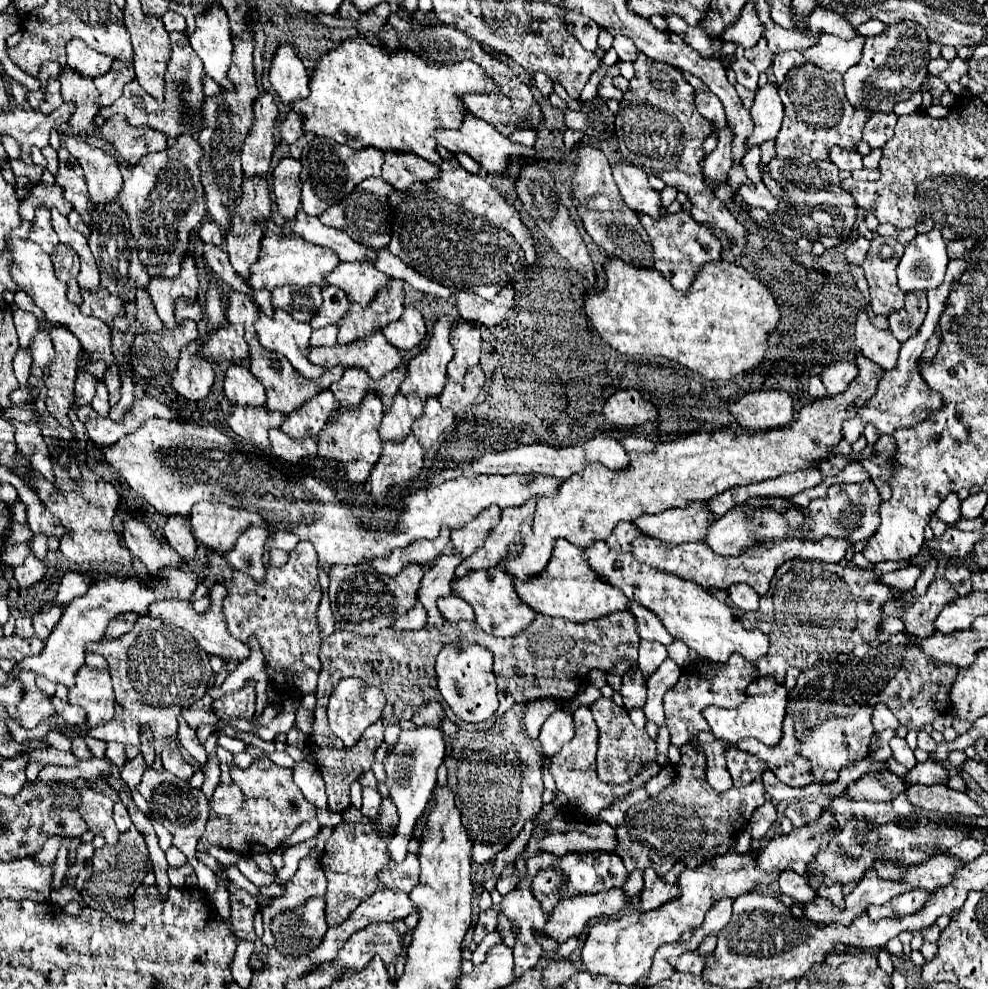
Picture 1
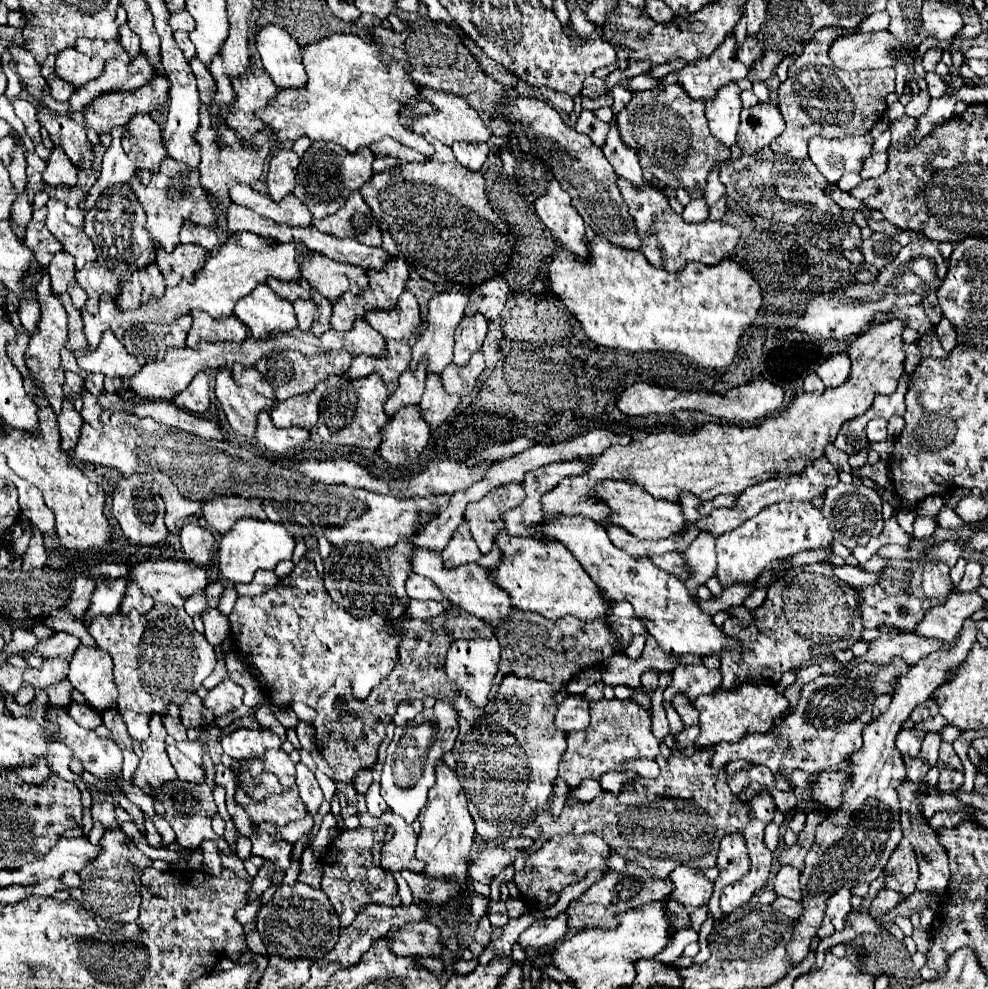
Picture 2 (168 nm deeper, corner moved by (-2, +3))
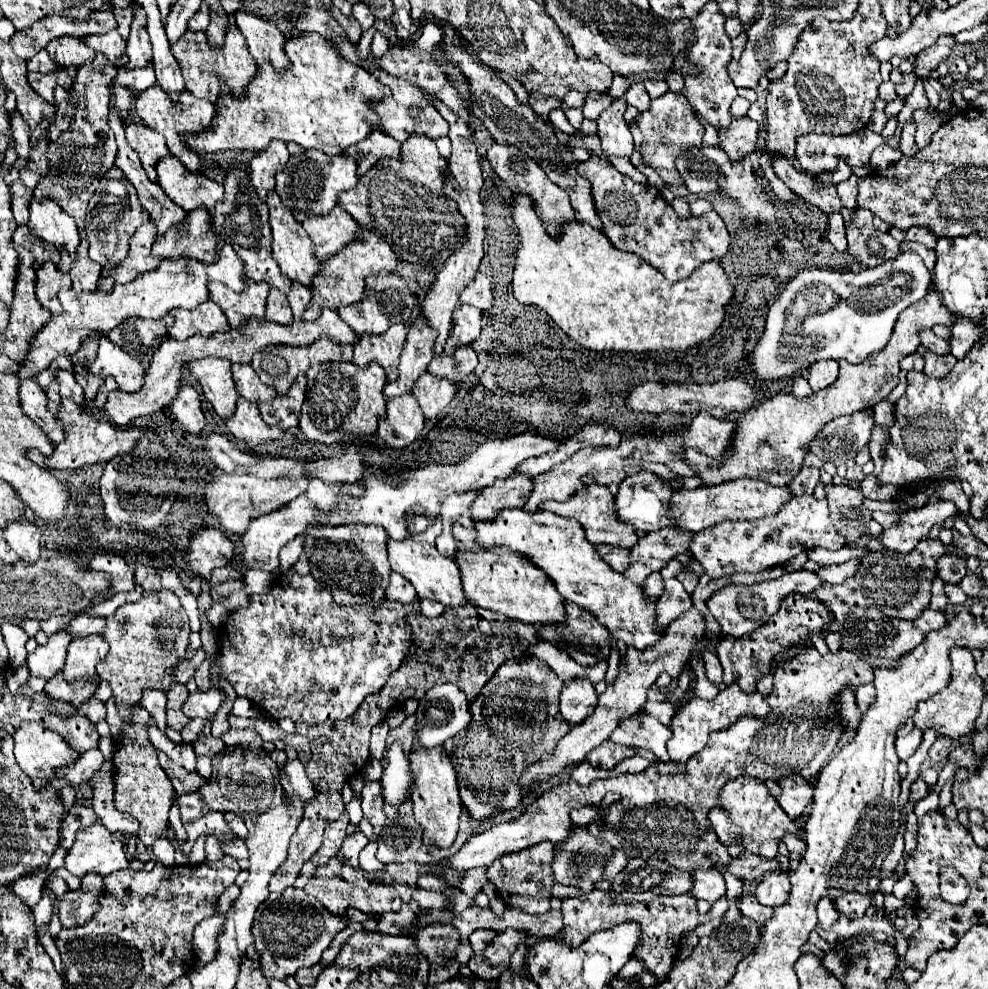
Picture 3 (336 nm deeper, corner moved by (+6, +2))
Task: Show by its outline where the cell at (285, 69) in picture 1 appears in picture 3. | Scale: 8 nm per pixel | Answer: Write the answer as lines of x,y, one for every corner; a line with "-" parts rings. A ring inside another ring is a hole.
238,11
234,19
238,29
244,33
248,49
258,65
270,63
278,71
286,71
290,67
288,57
284,53
286,39
274,23
264,21
250,11

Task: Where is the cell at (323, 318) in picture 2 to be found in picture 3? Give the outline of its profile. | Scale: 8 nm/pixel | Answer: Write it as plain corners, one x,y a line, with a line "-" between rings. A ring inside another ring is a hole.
292,281
292,289
288,293
288,303
290,303
292,311
294,311
296,321
302,319
302,313
306,311
306,307
310,303
310,297
312,297
312,293
310,293
310,289
306,285
298,285
298,281

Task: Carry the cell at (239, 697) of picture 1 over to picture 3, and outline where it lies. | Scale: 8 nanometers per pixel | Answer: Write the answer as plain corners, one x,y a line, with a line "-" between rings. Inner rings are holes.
198,689
194,693
188,693
188,699
182,705
182,713
190,719
202,717
202,719
212,719
216,709
222,705
224,693
218,689

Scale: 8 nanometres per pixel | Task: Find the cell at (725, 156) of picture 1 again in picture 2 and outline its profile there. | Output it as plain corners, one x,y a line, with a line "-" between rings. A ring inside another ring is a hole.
730,82
716,92
716,98
706,102
706,118
710,124
710,132
724,144
732,146
736,142
736,132
740,124
740,88

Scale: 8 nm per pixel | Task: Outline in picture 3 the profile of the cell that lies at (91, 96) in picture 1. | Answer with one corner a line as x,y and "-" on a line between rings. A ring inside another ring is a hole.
58,37
58,41
50,41
46,45
46,51
56,59
56,63
66,69
70,65
84,65
94,59
94,49
88,45
82,45
82,39
76,37

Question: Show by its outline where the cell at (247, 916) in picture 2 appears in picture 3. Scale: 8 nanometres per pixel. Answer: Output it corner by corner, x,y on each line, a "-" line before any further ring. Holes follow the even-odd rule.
216,913
214,917
208,917
206,921
200,921
200,925
196,925
194,929
194,959
196,965
208,965
214,955
216,955
216,935
224,923
224,915

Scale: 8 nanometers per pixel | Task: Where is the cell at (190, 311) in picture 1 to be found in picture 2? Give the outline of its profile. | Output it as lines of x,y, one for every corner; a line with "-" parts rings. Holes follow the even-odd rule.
238,232
238,240
228,238
228,242
222,244
218,254
212,256
206,262
206,266
194,276
194,282
182,280
182,284
178,284
174,288
166,288
166,292
160,300
150,300
150,302
142,304
135,310
122,311
110,296
102,296
98,314
88,314
86,310
82,310
84,334
88,338
88,348
94,350
98,346
104,330
111,330
121,340
129,326
136,323
166,322
166,324
170,324
170,320
178,320
180,316
186,316
194,310
204,310
212,318
230,316
236,302
244,294
252,292
258,284
266,284
268,278
300,280
302,272
300,272
298,258
300,256
310,256
310,254
312,252
304,244
288,242
288,244
270,246
254,232

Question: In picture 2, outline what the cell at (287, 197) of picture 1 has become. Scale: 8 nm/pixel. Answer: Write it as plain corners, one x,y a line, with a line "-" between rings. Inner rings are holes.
282,148
272,156
266,178
266,190
272,200
282,200
284,196
294,192
294,178
298,164
300,158
290,148

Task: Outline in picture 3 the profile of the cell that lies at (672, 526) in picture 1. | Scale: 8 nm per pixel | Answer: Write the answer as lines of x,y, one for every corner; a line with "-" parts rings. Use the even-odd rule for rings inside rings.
584,475
582,483
584,483
584,487
580,491
576,491
568,501
564,501
564,503
546,501
546,503
542,503
542,509
550,509
550,511
554,511
554,513
558,513
562,517
576,519
584,527
586,539
592,545
614,545
614,547
624,547
624,549
634,547
638,543
638,535
634,533
632,525
626,525
624,521
620,521
616,517
616,513
614,513
614,497
608,491
608,487
598,485
594,481
594,477
590,477
590,475

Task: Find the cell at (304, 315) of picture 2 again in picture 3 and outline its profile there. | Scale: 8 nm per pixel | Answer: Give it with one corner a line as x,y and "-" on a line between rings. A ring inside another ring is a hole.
270,289
270,297
266,301
266,319
276,321
282,325
292,323
292,309
288,305
286,295
280,289

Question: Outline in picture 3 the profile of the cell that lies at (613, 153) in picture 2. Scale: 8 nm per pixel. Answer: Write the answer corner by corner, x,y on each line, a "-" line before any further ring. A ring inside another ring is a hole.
614,99
612,105
600,113
598,137
608,157
628,157
634,149
632,133
624,121
626,107
628,103
624,99

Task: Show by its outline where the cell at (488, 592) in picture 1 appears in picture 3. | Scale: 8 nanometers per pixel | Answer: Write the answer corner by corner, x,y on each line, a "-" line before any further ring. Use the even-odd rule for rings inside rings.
388,539
386,551
388,551
388,559
392,561
392,571
406,577
422,599
440,601
446,607
462,607
468,603
462,593
462,581
456,563
450,557
442,557
434,545
420,543
416,539
402,539
402,541

